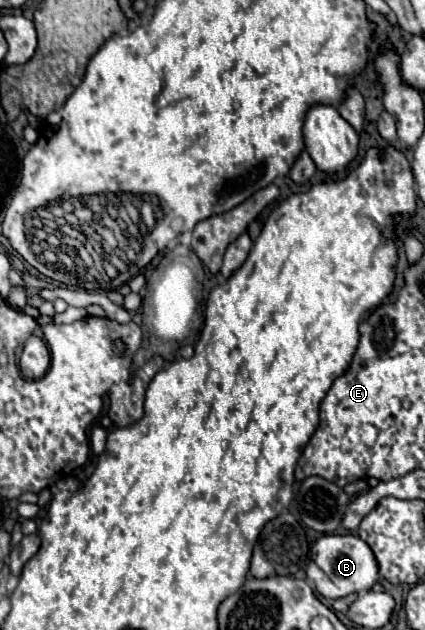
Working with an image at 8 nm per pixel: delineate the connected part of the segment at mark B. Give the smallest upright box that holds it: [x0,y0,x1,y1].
[307,535,379,599]

